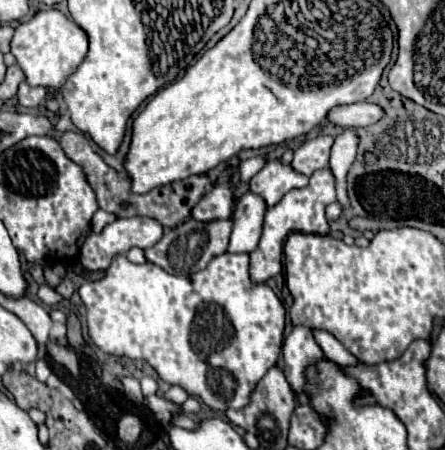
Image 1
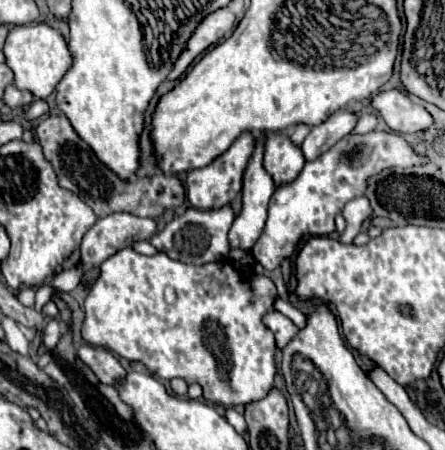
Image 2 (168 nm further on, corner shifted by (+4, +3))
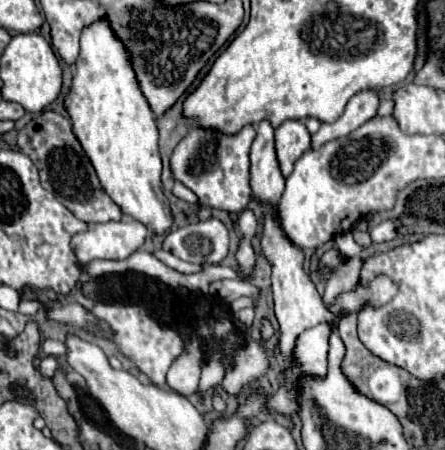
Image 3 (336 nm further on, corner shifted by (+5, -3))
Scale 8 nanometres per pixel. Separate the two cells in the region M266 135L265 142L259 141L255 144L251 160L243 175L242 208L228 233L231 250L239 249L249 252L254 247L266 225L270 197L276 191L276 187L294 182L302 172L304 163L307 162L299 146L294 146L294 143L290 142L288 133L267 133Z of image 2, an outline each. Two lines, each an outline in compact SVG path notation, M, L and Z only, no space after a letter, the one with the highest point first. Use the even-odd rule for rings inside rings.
M267 133L262 163L268 175L272 177L275 187L294 182L307 161L299 146L290 142L289 135Z
M259 141L255 144L251 160L243 175L242 208L238 216L235 217L232 227L228 233L228 241L231 250L245 250L249 252L254 247L255 242L262 235L267 220L267 209L270 203L270 197L276 191L273 179L264 169L262 159L264 155L265 143Z

